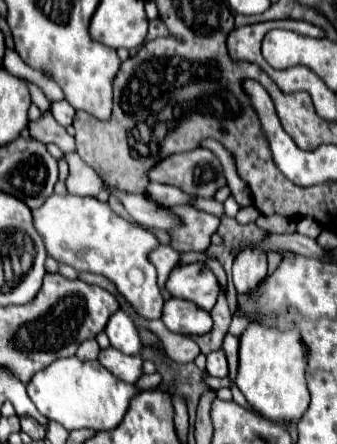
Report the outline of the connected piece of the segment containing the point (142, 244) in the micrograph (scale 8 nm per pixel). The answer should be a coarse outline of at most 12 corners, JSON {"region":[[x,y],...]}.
{"region":[[97,198],[33,210],[47,256],[109,278],[143,318],[163,298],[151,232]]}

